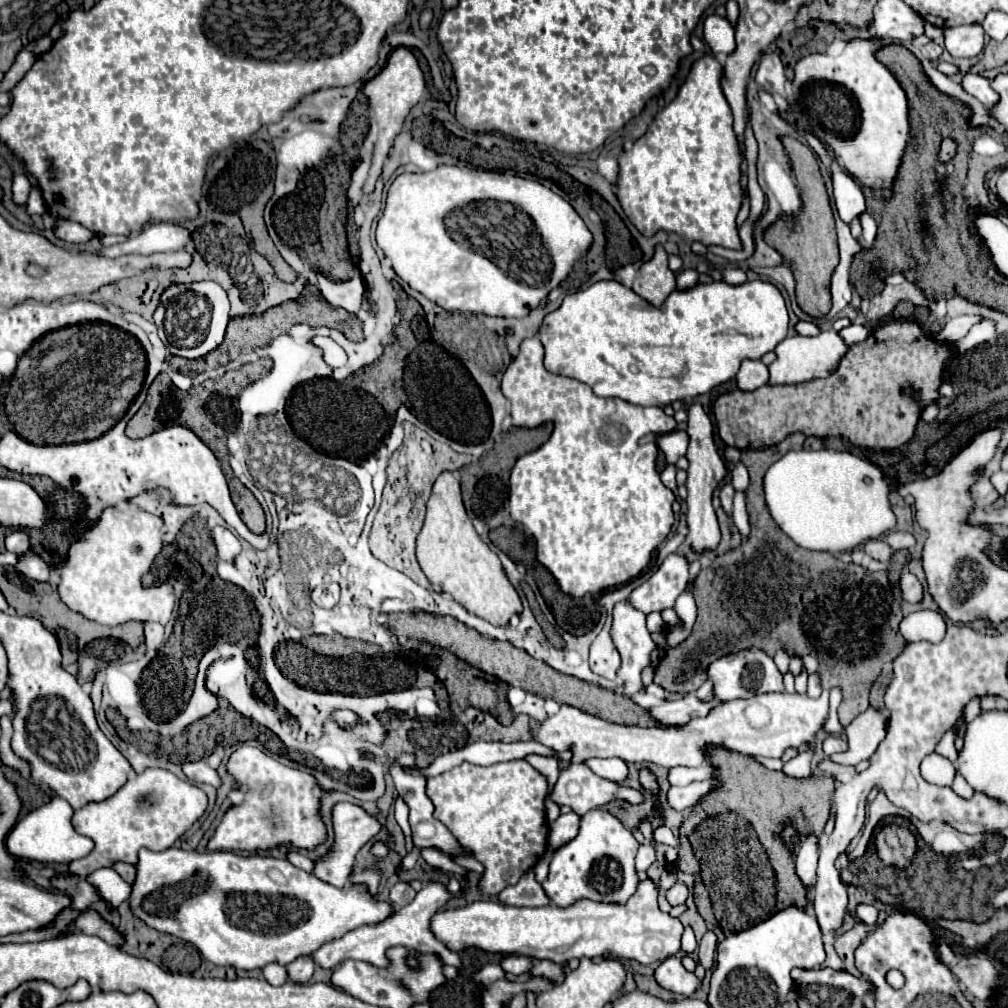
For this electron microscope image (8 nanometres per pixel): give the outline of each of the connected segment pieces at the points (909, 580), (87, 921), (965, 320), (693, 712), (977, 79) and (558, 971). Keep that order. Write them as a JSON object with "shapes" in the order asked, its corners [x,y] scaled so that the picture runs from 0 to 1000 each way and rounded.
{"shapes":[[[[896,564],[892,580],[894,580],[894,586],[896,586],[896,594],[898,594],[898,596],[902,596],[902,598],[912,598],[912,596],[916,596],[918,584],[916,584],[914,576],[912,576],[906,568],[902,568],[902,564]]],[[[90,900],[80,904],[72,912],[70,924],[80,924],[84,928],[96,928],[96,930],[104,932],[112,939],[120,939],[122,938],[122,926],[116,920],[112,920],[100,906],[96,906]]],[[[968,313],[953,313],[940,319],[934,327],[929,331],[928,335],[931,338],[938,338],[941,340],[948,339],[955,335],[960,330],[961,326],[971,320],[973,315]]],[[[682,688],[680,691],[660,695],[642,705],[648,711],[648,715],[656,719],[678,719],[680,715],[686,715],[688,711],[699,711],[699,707],[703,707],[707,699],[713,699],[713,695],[707,693],[703,697],[697,697],[689,688]]],[[[957,72],[955,74],[955,86],[959,92],[967,94],[975,104],[983,104],[987,106],[991,102],[991,94],[983,88],[983,80],[973,76],[973,74],[967,74],[967,72]]],[[[529,951],[529,967],[537,967],[537,969],[545,969],[545,971],[549,971],[551,975],[557,975],[559,971],[561,971],[561,967],[559,967],[559,961],[553,957],[553,955],[549,955],[549,953],[535,953],[535,951]]]]}

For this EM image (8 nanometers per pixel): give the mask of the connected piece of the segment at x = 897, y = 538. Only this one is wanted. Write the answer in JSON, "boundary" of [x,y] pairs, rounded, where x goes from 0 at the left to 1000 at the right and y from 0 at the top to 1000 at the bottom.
{"boundary":[[[884,527],[884,529],[878,533],[878,537],[880,537],[888,547],[892,547],[892,545],[902,545],[902,543],[908,541],[908,533],[906,533],[904,529],[894,529],[894,527]]]}

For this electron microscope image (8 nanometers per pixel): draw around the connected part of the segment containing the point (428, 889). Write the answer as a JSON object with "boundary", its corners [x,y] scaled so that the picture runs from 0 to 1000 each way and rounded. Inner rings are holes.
{"boundary":[[[426,876],[414,886],[414,890],[406,898],[394,902],[394,906],[390,906],[386,914],[380,914],[378,918],[360,918],[358,922],[352,922],[350,926],[344,926],[342,930],[334,934],[322,936],[314,945],[311,945],[311,953],[320,961],[330,961],[342,951],[354,951],[354,953],[362,953],[372,959],[378,959],[382,957],[382,941],[400,938],[400,939],[408,939],[418,945],[434,945],[441,953],[441,957],[457,959],[457,949],[453,949],[453,945],[445,945],[445,941],[441,941],[441,938],[438,938],[438,934],[434,934],[430,926],[426,926],[426,910],[430,910],[430,906],[438,902],[443,894],[447,894],[449,890],[457,890],[457,886],[459,884],[449,888],[443,884],[441,878]]]}

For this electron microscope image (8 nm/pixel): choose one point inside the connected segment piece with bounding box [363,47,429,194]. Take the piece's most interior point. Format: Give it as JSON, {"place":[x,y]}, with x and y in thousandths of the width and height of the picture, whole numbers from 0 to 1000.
{"place":[397,83]}

